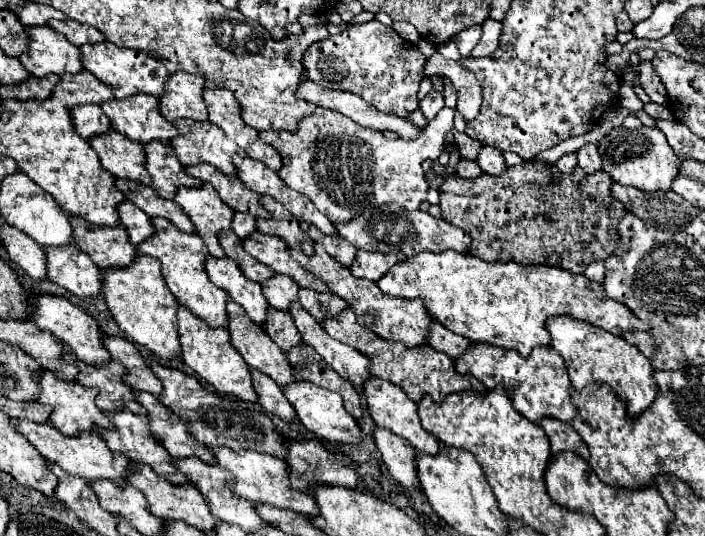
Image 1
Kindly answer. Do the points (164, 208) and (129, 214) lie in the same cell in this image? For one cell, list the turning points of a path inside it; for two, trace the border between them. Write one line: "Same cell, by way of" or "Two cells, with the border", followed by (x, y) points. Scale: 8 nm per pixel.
Two cells, with the border (126, 200), (131, 201), (134, 205), (136, 205), (136, 207), (139, 207), (142, 211), (145, 211), (150, 217), (153, 218)

